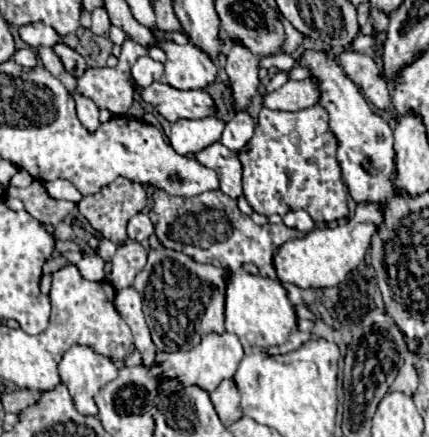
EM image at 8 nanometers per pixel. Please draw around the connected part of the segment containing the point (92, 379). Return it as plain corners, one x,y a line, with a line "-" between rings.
73,346
59,364
61,382
69,388
73,404
83,416
97,416
95,396
117,372
117,366
109,358
97,356
87,346

